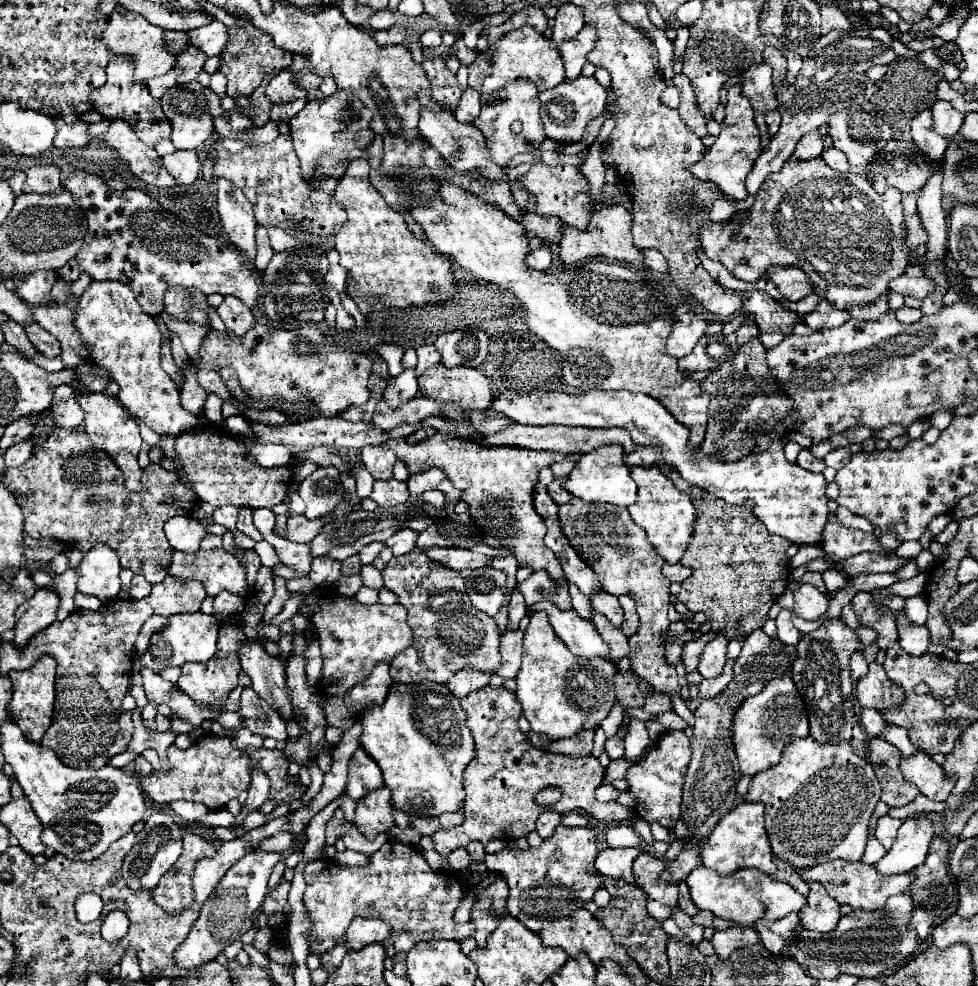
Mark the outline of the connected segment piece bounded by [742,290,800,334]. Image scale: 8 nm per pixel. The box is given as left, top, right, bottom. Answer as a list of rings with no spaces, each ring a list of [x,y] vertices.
[[[752,290],[750,296],[744,296],[742,310],[756,320],[760,332],[784,332],[790,334],[790,326],[800,318],[794,312],[788,312],[778,300],[774,300],[766,290]]]

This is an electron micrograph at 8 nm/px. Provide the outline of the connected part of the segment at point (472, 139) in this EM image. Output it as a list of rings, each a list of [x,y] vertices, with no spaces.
[[[422,108],[420,112],[420,122],[418,122],[418,130],[420,134],[444,156],[444,158],[452,158],[454,154],[458,154],[458,158],[452,164],[458,164],[460,172],[468,172],[468,170],[478,170],[480,174],[484,174],[486,178],[492,180],[502,180],[506,182],[506,174],[502,172],[500,166],[496,166],[490,158],[490,152],[486,148],[486,140],[482,136],[480,130],[476,130],[472,124],[460,124],[452,112],[446,110],[432,110],[432,108]]]

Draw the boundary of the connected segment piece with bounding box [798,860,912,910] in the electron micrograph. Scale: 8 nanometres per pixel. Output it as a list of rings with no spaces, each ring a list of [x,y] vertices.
[[[828,860],[824,864],[816,864],[812,868],[798,870],[798,876],[804,882],[820,882],[826,886],[828,894],[834,896],[838,902],[852,906],[852,910],[882,910],[890,896],[906,892],[912,876],[898,874],[898,876],[880,876],[880,872],[872,872],[874,868],[864,862],[848,862],[848,860]]]

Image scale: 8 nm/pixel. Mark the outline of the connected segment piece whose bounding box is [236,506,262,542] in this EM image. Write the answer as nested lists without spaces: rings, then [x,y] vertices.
[[[246,506],[238,508],[238,524],[236,524],[236,528],[238,528],[240,532],[244,532],[246,536],[250,536],[252,540],[256,540],[256,542],[262,540],[262,534],[260,534],[260,532],[256,530],[256,526],[252,524],[252,510],[246,508]]]

